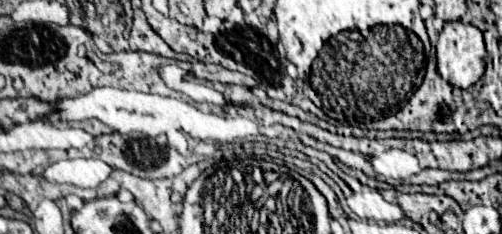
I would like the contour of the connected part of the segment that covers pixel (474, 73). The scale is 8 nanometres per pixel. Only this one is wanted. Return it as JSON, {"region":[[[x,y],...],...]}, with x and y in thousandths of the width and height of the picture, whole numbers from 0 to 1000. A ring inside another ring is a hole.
{"region":[[[896,90],[884,98],[884,124],[873,158],[869,184],[869,226],[873,226],[873,312],[880,338],[888,338],[900,372],[932,380],[944,363],[960,312],[964,312],[964,252],[968,252],[968,201],[960,167],[960,132],[948,124],[944,107],[928,107],[920,90]]]}

